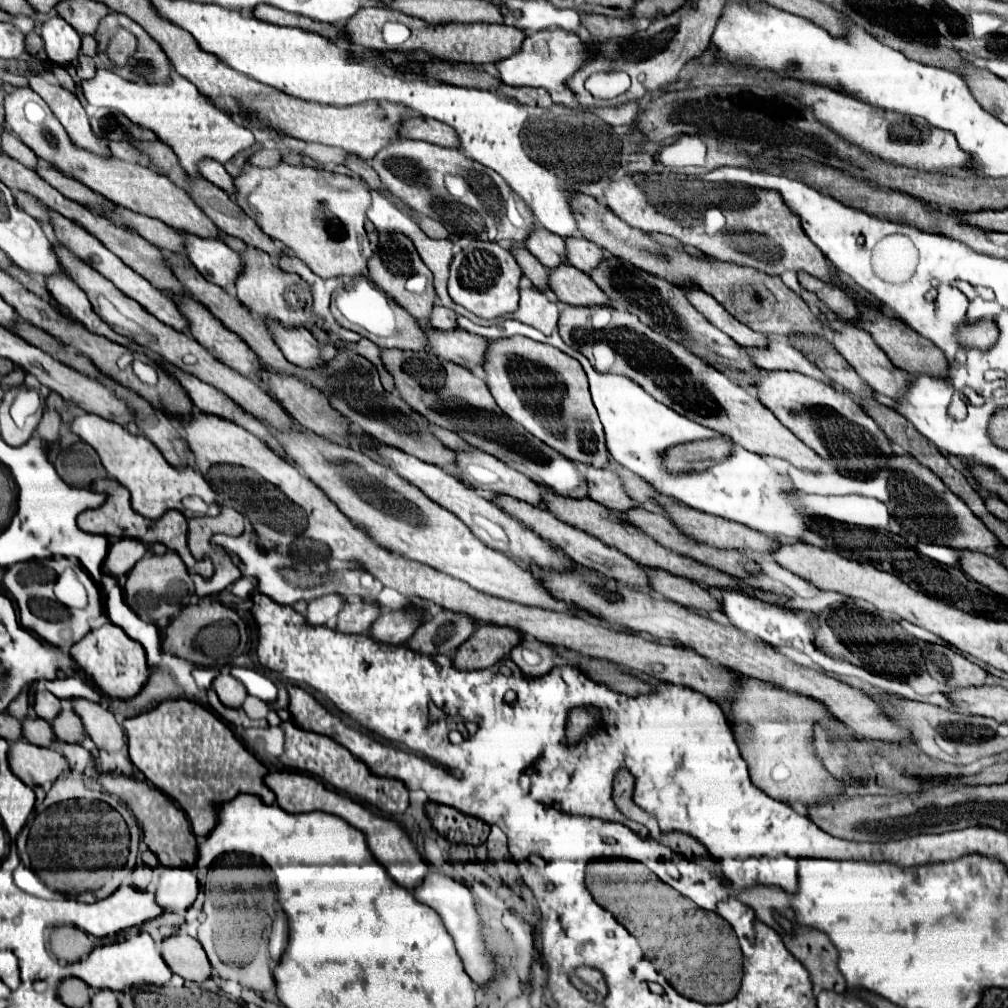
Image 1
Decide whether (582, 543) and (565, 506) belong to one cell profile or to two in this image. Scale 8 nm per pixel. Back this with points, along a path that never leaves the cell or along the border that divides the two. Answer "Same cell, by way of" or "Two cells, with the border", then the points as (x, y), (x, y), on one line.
Two cells, with the border (548, 510), (557, 519), (600, 539), (606, 546), (618, 549), (622, 554), (627, 555), (629, 559), (632, 559), (644, 568)

